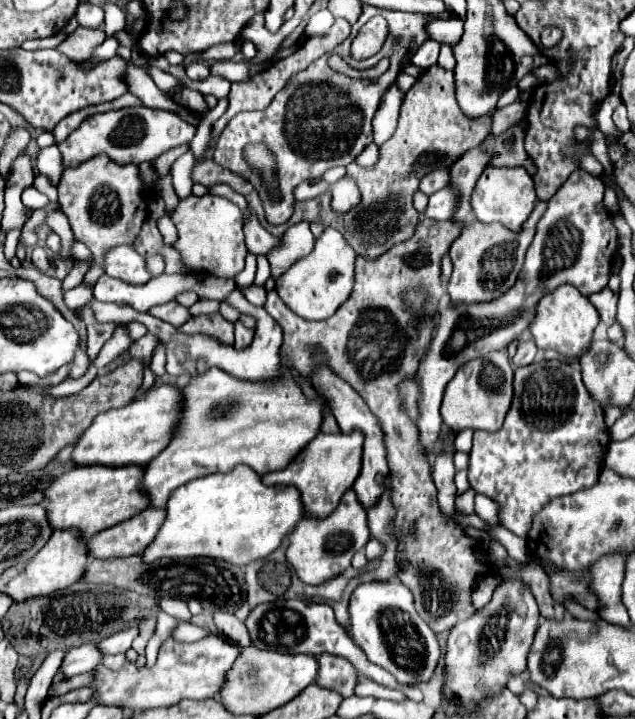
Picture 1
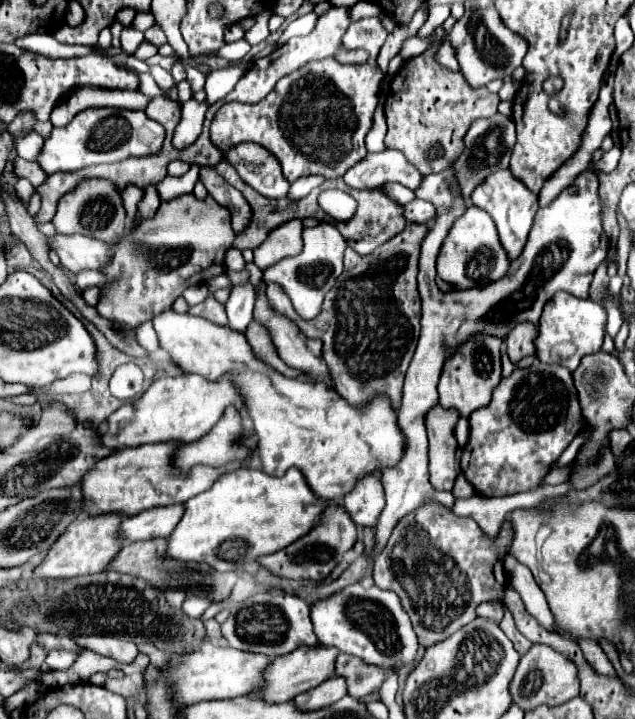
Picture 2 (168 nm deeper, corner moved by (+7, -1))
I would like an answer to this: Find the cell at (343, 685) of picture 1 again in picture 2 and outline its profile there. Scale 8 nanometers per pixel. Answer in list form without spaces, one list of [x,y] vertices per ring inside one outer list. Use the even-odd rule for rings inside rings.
[[[338,654],[334,676],[346,678],[348,696],[360,700],[360,698],[368,696],[372,690],[376,690],[384,682],[386,672],[382,668],[378,668],[378,666],[370,666],[370,664],[362,662],[362,660],[358,660],[356,656]]]

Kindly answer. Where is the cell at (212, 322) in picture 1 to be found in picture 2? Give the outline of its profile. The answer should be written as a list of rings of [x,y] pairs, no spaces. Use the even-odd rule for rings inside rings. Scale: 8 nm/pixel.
[[[208,296],[202,304],[190,308],[190,314],[196,314],[196,316],[202,316],[214,324],[222,324],[226,326],[226,312],[224,312],[224,306],[214,298],[214,296]]]

